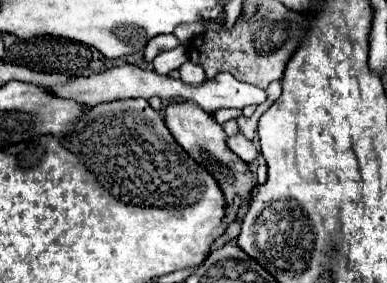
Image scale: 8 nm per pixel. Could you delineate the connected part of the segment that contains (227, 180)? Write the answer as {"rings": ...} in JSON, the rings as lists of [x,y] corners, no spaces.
{"rings":[[[173,102],[165,108],[165,124],[169,128],[169,132],[173,134],[173,138],[177,140],[177,144],[189,152],[189,156],[193,156],[221,186],[227,204],[233,202],[235,194],[239,194],[243,198],[243,202],[247,200],[247,196],[251,194],[253,188],[253,176],[249,166],[235,156],[229,146],[227,146],[227,134],[223,132],[221,124],[217,124],[205,110],[201,110],[197,104],[193,102]]]}

